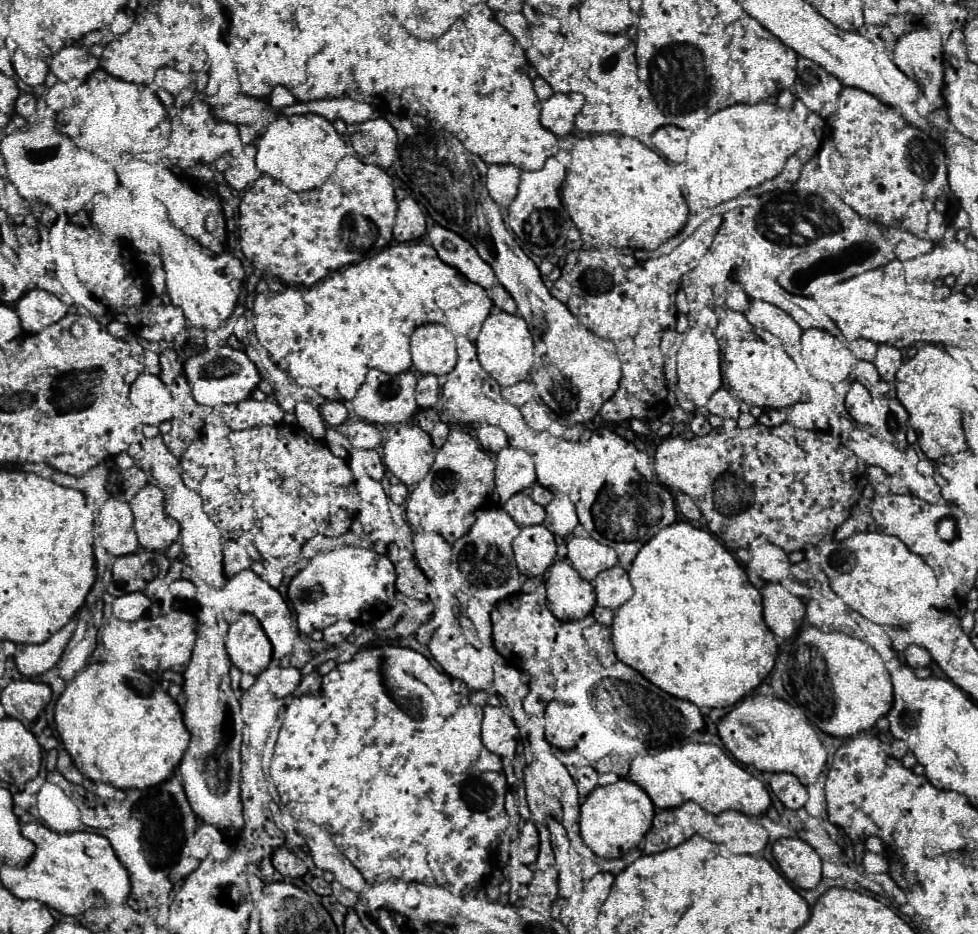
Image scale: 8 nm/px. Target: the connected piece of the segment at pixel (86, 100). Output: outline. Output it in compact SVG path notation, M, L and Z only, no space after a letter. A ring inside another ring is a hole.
M102 69L94 71L82 85L74 89L74 105L58 113L58 123L62 125L62 131L76 143L76 147L98 155L104 155L110 149L128 153L160 151L168 145L170 135L170 117L166 113L166 105L156 97L152 87L114 79Z

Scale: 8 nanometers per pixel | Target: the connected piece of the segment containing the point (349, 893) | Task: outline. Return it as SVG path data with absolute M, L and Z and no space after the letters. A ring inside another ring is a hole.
M332 881L332 889L334 889L334 897L338 899L340 905L344 905L344 907L354 907L354 903L356 903L356 895L358 895L356 891L342 887L338 881Z

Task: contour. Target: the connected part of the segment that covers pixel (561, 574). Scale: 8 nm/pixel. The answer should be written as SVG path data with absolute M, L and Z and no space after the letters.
M554 561L548 567L546 589L548 607L562 621L582 619L596 603L594 587L582 579L566 561Z

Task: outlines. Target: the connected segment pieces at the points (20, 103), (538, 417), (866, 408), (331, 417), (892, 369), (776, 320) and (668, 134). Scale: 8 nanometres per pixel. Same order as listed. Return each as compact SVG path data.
M22 93L22 95L16 99L16 113L20 113L22 117L32 115L32 111L34 111L34 103L36 103L34 95L30 95L30 93Z
M528 401L528 403L522 407L522 413L524 413L526 423L528 423L534 431L546 431L546 429L548 429L550 417L548 417L548 413L546 413L546 407L544 407L540 401Z
M852 383L848 395L846 395L846 407L848 413L852 415L854 421L862 423L862 425L870 425L872 413L874 413L874 405L872 405L872 397L866 391L864 385L860 383Z
M328 401L324 407L322 407L322 417L326 419L328 425L332 427L338 427L342 423L346 423L346 407L340 403L340 401Z
M880 345L878 357L874 361L874 367L878 371L880 381L884 383L894 383L898 369L904 365L904 355L900 349L890 347L890 345Z
M748 299L744 317L752 327L766 329L766 331L774 333L776 337L780 337L784 343L796 343L800 339L802 331L794 323L794 319L790 315L786 315L784 311L780 311L778 307L768 305L764 301Z
M660 127L652 135L654 147L672 163L684 163L686 161L686 149L688 149L690 131L684 131L680 127Z

